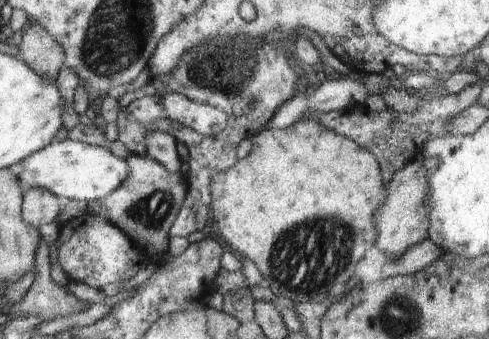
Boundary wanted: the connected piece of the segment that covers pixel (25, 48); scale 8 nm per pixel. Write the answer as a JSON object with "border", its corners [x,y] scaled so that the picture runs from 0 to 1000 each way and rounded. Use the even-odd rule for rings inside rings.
{"border":[[[80,68],[45,94],[45,124],[37,136],[37,168],[70,209],[112,236],[131,192],[129,133]]]}

